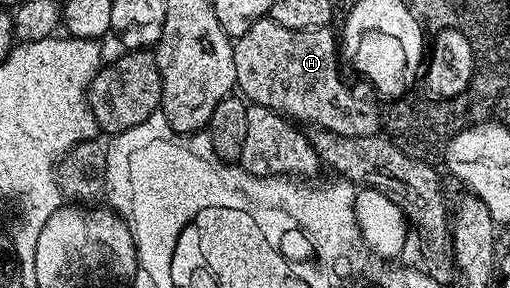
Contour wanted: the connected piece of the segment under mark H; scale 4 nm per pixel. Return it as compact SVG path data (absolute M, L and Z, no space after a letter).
M270 17L254 21L232 45L239 94L249 104L269 107L277 115L300 125L313 123L313 128L346 137L377 134L382 127L377 104L371 98L355 95L340 80L342 59L338 54L337 32L335 35L332 30L331 26L305 31L286 29L286 25L278 25Z

